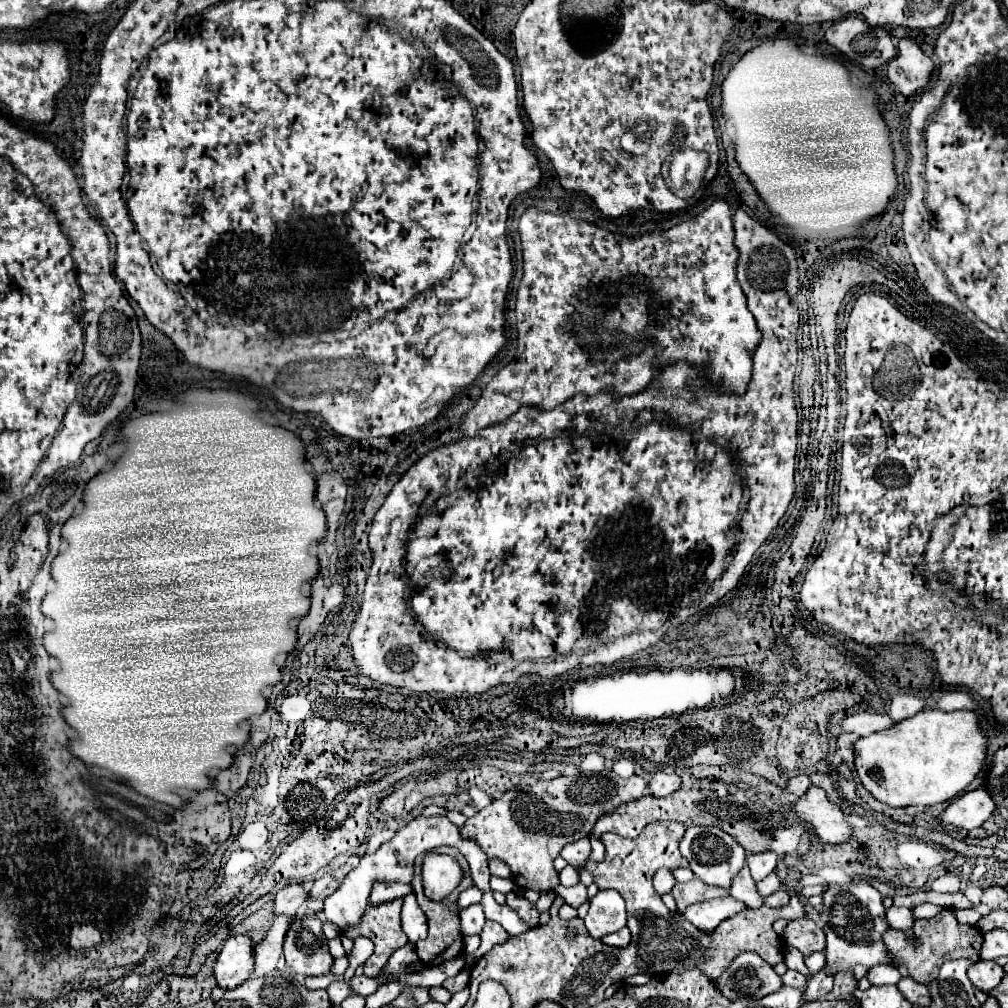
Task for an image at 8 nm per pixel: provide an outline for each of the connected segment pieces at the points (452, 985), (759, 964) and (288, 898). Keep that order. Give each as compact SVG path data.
M462 970L458 976L448 978L448 980L442 984L442 988L446 988L450 994L454 994L454 992L464 990L466 984L468 984L468 980L470 980L470 972L468 972L468 970Z
M744 952L732 962L732 966L714 984L718 986L718 990L722 990L722 994L728 1000L740 1000L740 998L746 998L746 996L762 998L762 996L768 996L768 994L780 990L782 988L782 978L774 972L774 968L764 958L760 958L754 952Z
M290 884L276 894L274 914L276 916L284 914L288 918L294 918L298 914L298 908L304 904L306 898L308 898L308 890L302 884Z

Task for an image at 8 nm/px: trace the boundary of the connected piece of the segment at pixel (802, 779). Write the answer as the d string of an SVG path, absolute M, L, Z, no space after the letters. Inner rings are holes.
M800 774L800 776L792 778L786 788L788 788L788 792L792 792L796 798L802 798L802 794L806 794L806 790L808 790L810 786L812 786L810 778L808 778L806 774Z

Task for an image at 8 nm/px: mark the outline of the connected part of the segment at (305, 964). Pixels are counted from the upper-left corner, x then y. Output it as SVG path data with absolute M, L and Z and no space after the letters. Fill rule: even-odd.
M318 916L296 918L284 938L286 964L302 976L322 976L330 972L334 958L328 952L328 940Z

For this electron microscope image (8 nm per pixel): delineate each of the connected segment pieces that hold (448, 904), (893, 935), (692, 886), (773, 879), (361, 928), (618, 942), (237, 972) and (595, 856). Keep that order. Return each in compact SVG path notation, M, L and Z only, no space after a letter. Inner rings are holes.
M419 855L415 860L414 877L412 878L411 886L414 888L414 894L418 896L418 904L420 908L424 910L426 914L426 920L428 920L428 938L418 942L416 944L416 952L420 956L420 960L426 964L426 966L440 966L448 960L454 960L454 958L460 958L462 956L462 928L460 928L460 922L458 922L458 912L456 912L456 900L458 900L458 894L452 892L444 902L432 902L424 896L424 890L422 890L422 860L424 855Z
M942 910L938 916L930 920L916 920L910 932L890 928L884 934L884 942L886 948L894 954L894 964L904 966L914 980L922 984L930 984L934 978L938 978L938 970L946 960L968 958L978 962L980 948L982 948L982 932L978 932L974 926L958 924L952 910ZM910 934L916 938L916 944L910 942Z
M694 878L690 882L676 882L672 888L672 896L676 900L678 912L682 914L690 904L698 904L698 902L706 902L706 900L714 900L714 898L724 898L730 896L726 888L714 888L704 884L702 880Z
M770 874L770 876L767 876L764 880L756 882L756 886L758 886L758 892L760 892L762 896L768 896L768 894L772 894L772 892L776 892L776 890L786 889L786 886L781 880L778 880L776 874Z
M400 898L394 902L382 902L378 906L368 906L368 910L366 910L366 914L362 914L362 920L358 922L358 926L344 930L344 936L348 936L348 938L366 936L374 942L374 952L364 962L366 976L378 974L384 968L384 964L388 962L388 958L408 942L406 934L402 932L402 926L400 926L400 908L402 908Z
M622 928L622 930L614 932L614 934L604 936L602 942L608 944L608 946L616 946L616 948L624 948L624 946L628 946L628 928Z
M246 934L226 940L214 964L214 976L220 988L236 988L250 978L254 970L254 944Z
M592 836L590 842L592 842L592 852L590 852L588 862L602 862L604 860L604 844L596 836Z

